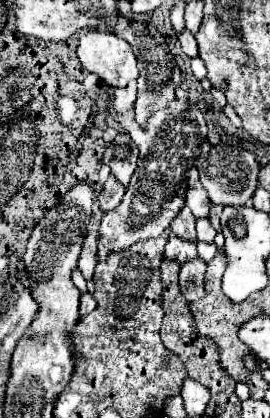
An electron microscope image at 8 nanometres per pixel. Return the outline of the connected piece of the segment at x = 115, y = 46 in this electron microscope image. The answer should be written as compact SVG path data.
M90 29L80 35L78 59L106 85L126 87L130 81L138 79L136 57L130 43L116 37L112 31Z

